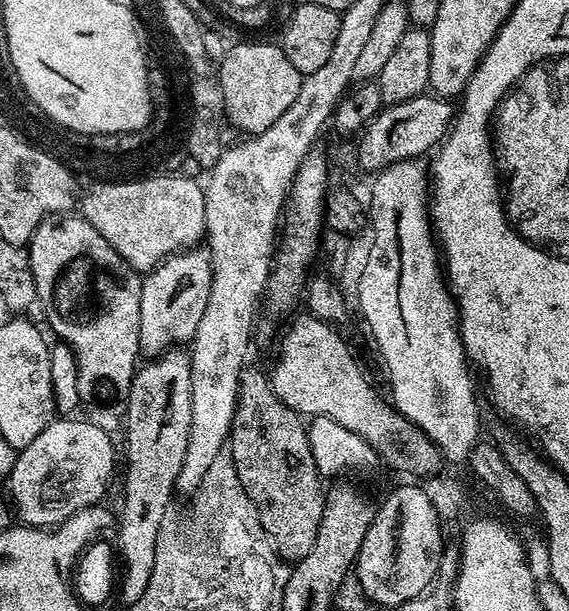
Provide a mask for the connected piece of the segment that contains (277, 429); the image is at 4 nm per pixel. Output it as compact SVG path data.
M244 367L239 376L239 394L229 438L229 456L235 465L237 479L241 479L241 487L245 487L245 495L249 495L249 499L257 507L257 515L261 519L261 527L267 532L268 542L284 562L294 563L305 559L305 555L313 551L313 543L317 543L317 531L321 527L325 500L325 481L313 459L304 418L277 396L271 386L271 378L264 370L262 373L259 369L251 368Z

